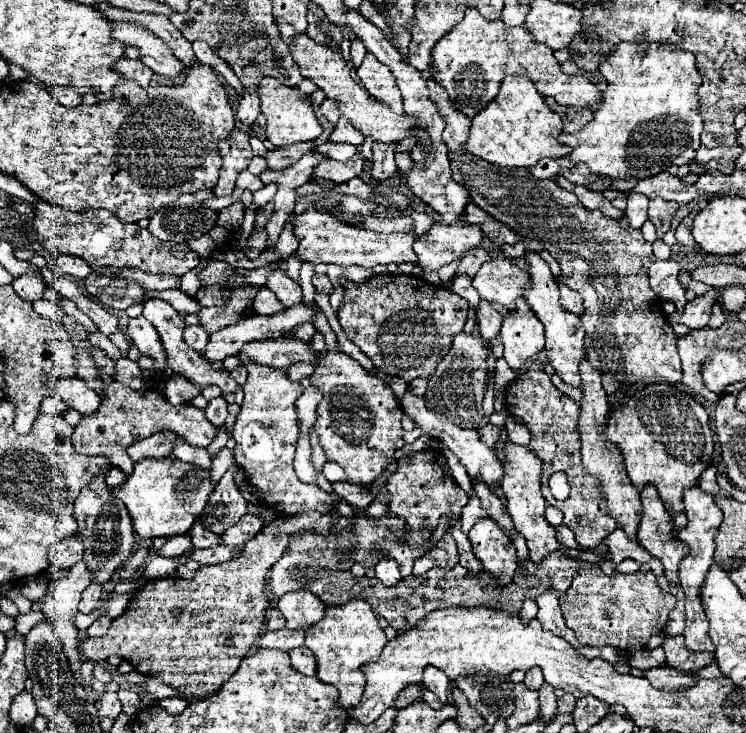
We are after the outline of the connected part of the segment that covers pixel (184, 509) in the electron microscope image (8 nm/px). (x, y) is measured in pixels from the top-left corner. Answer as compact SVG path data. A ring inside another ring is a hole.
M143 459L137 461L133 473L127 481L115 489L117 497L123 499L127 511L133 519L133 529L141 537L173 537L183 535L201 515L209 495L215 491L211 481L211 469L201 469L195 463L185 463L181 459Z

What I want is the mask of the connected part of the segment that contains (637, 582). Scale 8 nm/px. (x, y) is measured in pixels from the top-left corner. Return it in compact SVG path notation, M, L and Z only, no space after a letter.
M581 567L571 587L559 597L559 605L569 629L575 631L581 645L611 645L625 655L641 651L653 635L661 635L667 627L669 613L677 605L677 597L663 591L653 571L647 573L615 573L607 577L599 567Z

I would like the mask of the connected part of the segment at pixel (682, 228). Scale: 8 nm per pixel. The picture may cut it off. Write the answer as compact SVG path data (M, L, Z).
M696 212L689 214L689 216L685 217L683 221L681 221L679 227L677 227L677 231L675 231L675 237L677 237L677 241L679 243L683 243L683 245L687 245L689 249L695 249L697 245L695 245L695 241L693 241L693 235L691 233L692 225Z

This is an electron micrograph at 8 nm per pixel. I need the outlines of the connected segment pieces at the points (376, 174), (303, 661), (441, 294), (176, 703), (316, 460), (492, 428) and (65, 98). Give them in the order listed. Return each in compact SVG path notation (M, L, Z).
M373 143L372 150L371 177L377 181L391 177L397 171L397 165L395 165L396 144Z
M305 645L297 647L297 649L291 649L289 657L291 657L291 665L299 673L303 673L303 675L315 675L315 657L313 657L313 653Z
M373 275L365 283L347 283L345 285L345 299L339 309L339 323L351 343L355 343L371 361L373 365L387 375L403 377L411 381L415 377L429 379L439 361L447 355L455 333L461 333L469 315L469 303L455 295L447 287L437 287L425 283L421 277L413 275Z
M171 697L171 699L161 699L159 705L169 713L181 713L189 705L189 701L185 697Z
M311 428L310 430L310 443L312 447L312 462L314 464L315 469L318 472L322 472L323 465L327 461L325 453L319 443L319 437L315 434Z
M487 423L485 427L479 429L481 441L483 441L487 447L495 447L495 443L497 443L497 439L499 439L499 433L501 433L501 429L499 429L497 425L491 425L491 423Z
M53 87L51 95L63 105L63 107L75 107L81 103L81 95L71 87Z

